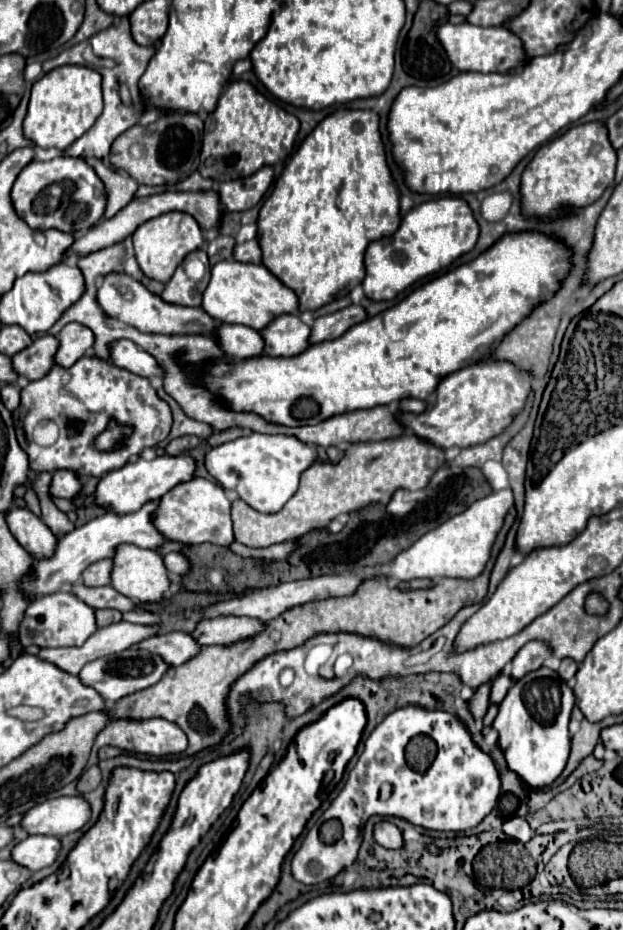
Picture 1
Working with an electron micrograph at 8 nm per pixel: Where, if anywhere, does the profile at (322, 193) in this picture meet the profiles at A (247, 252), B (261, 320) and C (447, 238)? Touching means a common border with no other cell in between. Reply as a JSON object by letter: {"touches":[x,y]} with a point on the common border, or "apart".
{"A":{"touches":[261,250]},"B":{"touches":[284,284]},"C":{"touches":[372,241]}}

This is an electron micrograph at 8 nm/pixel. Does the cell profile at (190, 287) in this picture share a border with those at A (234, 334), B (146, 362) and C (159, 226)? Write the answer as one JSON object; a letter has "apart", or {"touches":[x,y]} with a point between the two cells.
{"A":"apart","B":"apart","C":{"touches":[172,275]}}

